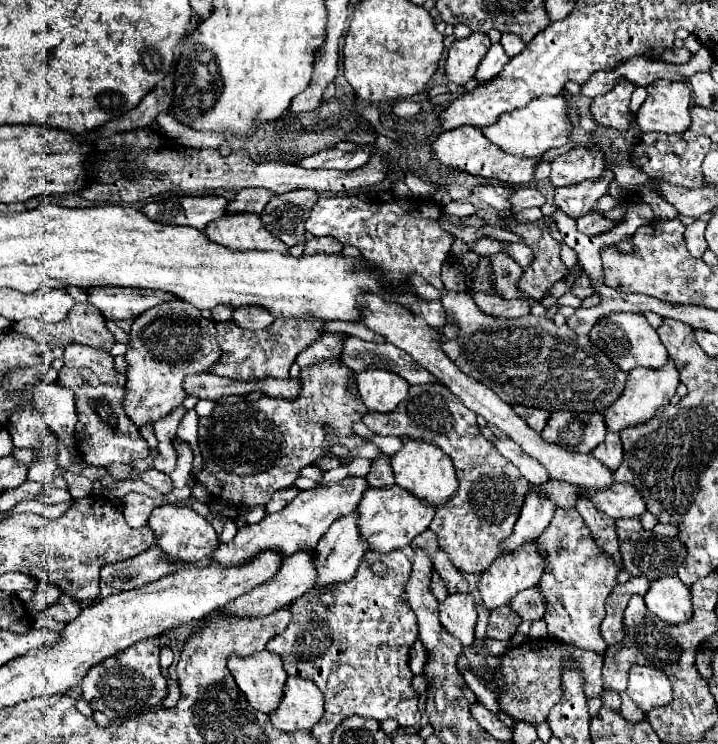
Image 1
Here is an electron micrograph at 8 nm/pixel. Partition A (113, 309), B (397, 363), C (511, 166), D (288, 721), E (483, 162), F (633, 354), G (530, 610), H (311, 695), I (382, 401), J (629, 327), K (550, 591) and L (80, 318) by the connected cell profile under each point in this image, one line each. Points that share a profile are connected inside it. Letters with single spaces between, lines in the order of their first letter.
A
B
C E
D H
F J
G
I
K
L

